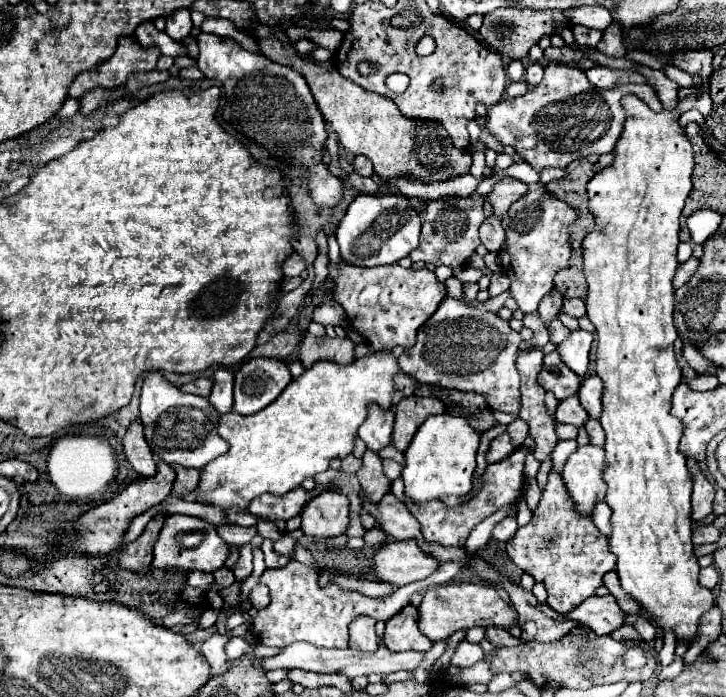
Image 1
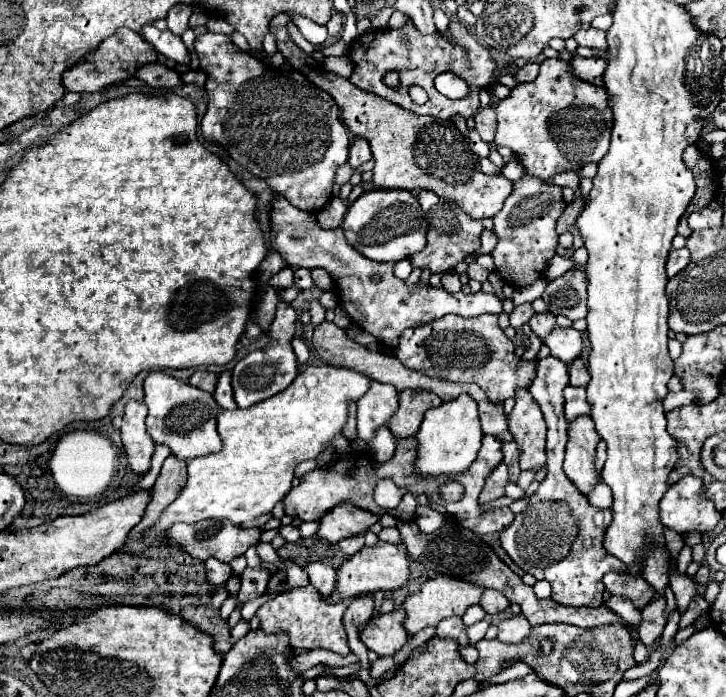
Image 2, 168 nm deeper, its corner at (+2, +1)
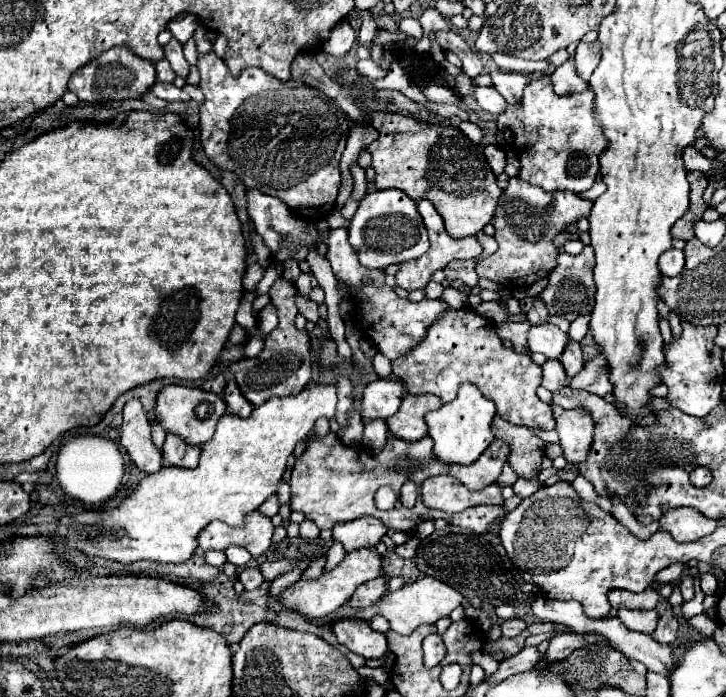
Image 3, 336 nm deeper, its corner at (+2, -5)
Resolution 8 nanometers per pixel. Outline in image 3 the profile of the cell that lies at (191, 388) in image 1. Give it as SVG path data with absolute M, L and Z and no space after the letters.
M219 374L219 376L215 376L215 378L209 378L209 380L203 382L201 388L203 388L203 390L209 390L209 392L215 392L215 394L221 394L223 388L225 388L225 376Z

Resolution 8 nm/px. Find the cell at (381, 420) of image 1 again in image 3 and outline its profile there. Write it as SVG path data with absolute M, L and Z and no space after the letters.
M373 380L367 384L361 400L361 416L363 420L381 418L387 420L393 416L403 400L403 380Z

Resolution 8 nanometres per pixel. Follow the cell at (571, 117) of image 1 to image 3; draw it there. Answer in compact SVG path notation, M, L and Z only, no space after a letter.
M549 78L529 82L519 106L507 106L497 118L499 128L509 128L515 136L513 148L521 162L519 178L543 190L569 190L581 194L589 190L599 172L599 154L607 150L607 138L593 118L593 90L557 96Z

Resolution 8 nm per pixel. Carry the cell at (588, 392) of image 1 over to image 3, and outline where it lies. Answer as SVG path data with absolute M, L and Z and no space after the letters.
M569 338L567 348L565 348L565 352L563 352L563 356L561 356L559 360L561 360L567 376L573 378L573 376L583 368L583 364L585 364L585 362L583 362L583 356L581 356L581 346L579 346L579 342L575 342L575 340Z

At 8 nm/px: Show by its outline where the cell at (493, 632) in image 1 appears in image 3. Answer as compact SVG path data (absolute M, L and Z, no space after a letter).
M513 618L513 620L505 620L501 622L501 630L503 630L503 636L519 636L523 630L527 628L527 624L521 620L521 618Z

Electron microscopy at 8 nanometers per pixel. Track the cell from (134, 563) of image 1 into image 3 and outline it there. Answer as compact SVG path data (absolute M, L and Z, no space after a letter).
M173 432L167 434L163 444L163 460L167 466L181 466L181 468L195 468L199 460L199 448L187 444L185 440L179 440Z

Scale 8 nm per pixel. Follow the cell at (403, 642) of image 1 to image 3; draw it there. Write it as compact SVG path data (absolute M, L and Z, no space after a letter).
M343 618L331 626L337 644L363 658L381 658L387 652L387 638L369 628L369 622L359 618Z

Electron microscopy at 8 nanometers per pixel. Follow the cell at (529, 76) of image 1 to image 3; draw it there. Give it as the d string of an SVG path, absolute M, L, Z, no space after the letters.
M489 72L493 86L497 92L507 100L507 104L519 104L523 96L523 88L527 86L529 78L523 74L511 74L511 72Z

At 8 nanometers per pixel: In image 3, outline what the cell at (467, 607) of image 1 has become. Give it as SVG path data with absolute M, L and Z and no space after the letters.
M421 576L413 584L405 584L403 588L399 588L395 592L387 592L377 602L377 606L379 606L379 616L383 616L389 622L393 632L411 634L417 626L435 624L439 618L451 614L451 610L461 606L461 602L463 602L463 596L457 590L453 590L451 586L447 586L441 580L435 580L431 576Z

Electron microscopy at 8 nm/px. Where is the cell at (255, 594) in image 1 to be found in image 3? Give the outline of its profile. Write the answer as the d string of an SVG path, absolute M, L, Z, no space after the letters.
M247 568L247 570L241 572L239 580L243 582L245 590L255 590L255 588L261 586L261 582L263 582L263 574L261 574L259 568Z

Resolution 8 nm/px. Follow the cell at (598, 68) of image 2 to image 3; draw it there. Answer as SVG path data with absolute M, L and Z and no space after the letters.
M569 58L551 74L551 84L553 92L583 92L587 88L587 82L581 80L575 72L573 58Z

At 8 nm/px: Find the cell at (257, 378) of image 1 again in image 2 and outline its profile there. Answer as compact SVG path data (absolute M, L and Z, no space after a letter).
M279 302L277 316L269 328L269 336L273 336L275 342L271 342L265 350L255 350L255 352L247 354L245 358L241 358L235 364L231 384L233 384L233 392L235 392L235 402L239 408L249 408L257 402L263 402L263 400L283 392L297 376L297 362L295 362L295 354L291 348L291 340L295 334L295 320L297 320L297 314L291 308L291 304Z

